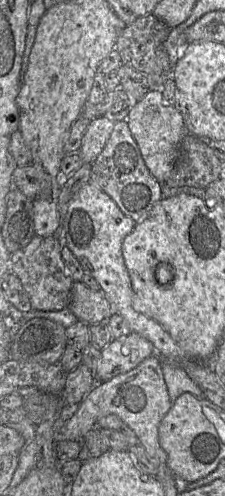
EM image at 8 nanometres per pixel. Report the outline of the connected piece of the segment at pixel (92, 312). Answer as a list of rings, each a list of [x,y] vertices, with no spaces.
[[[82,282],[72,283],[68,308],[88,325],[107,322],[113,314],[104,292],[91,290]]]

